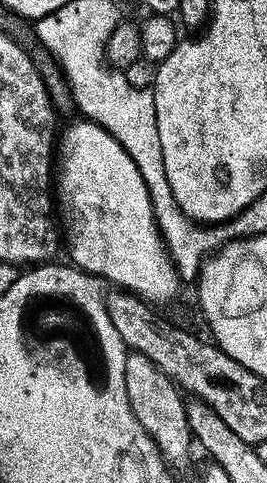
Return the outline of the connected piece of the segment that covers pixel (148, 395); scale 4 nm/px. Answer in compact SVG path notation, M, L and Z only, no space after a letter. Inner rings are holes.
M132 351L125 354L123 383L131 411L137 422L147 431L147 435L151 435L166 466L187 464L191 434L185 410L186 398L183 396L182 390L173 384L171 378L163 375L163 371L159 371L159 367L155 367L155 363L151 363L151 359L147 359L147 355L139 355Z

